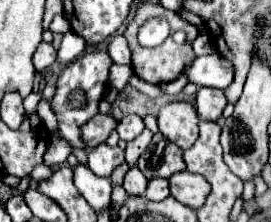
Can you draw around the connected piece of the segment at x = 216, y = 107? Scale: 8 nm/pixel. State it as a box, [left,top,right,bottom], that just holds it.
[196,88,226,122]

